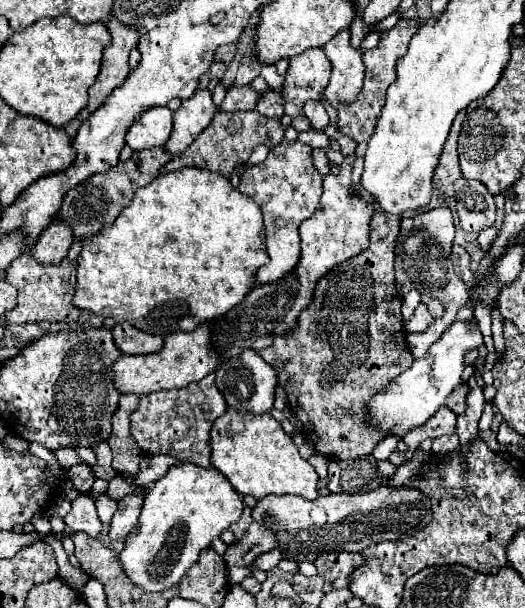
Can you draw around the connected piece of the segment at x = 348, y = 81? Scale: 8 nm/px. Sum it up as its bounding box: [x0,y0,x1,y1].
[323,31,363,109]

